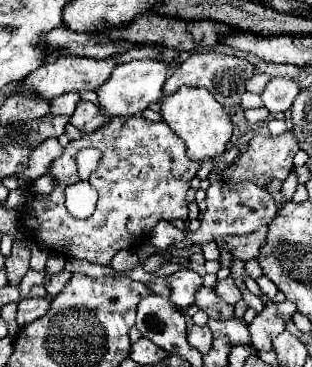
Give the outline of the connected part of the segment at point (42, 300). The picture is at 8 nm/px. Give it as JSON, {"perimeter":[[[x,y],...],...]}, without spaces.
{"perimeter":[[[52,295],[38,297],[38,299],[30,299],[30,297],[22,299],[18,303],[18,317],[16,317],[18,325],[24,327],[24,325],[28,325],[28,323],[32,323],[32,321],[36,321],[40,317],[44,317],[46,311],[50,309],[50,305],[52,305]]]}

